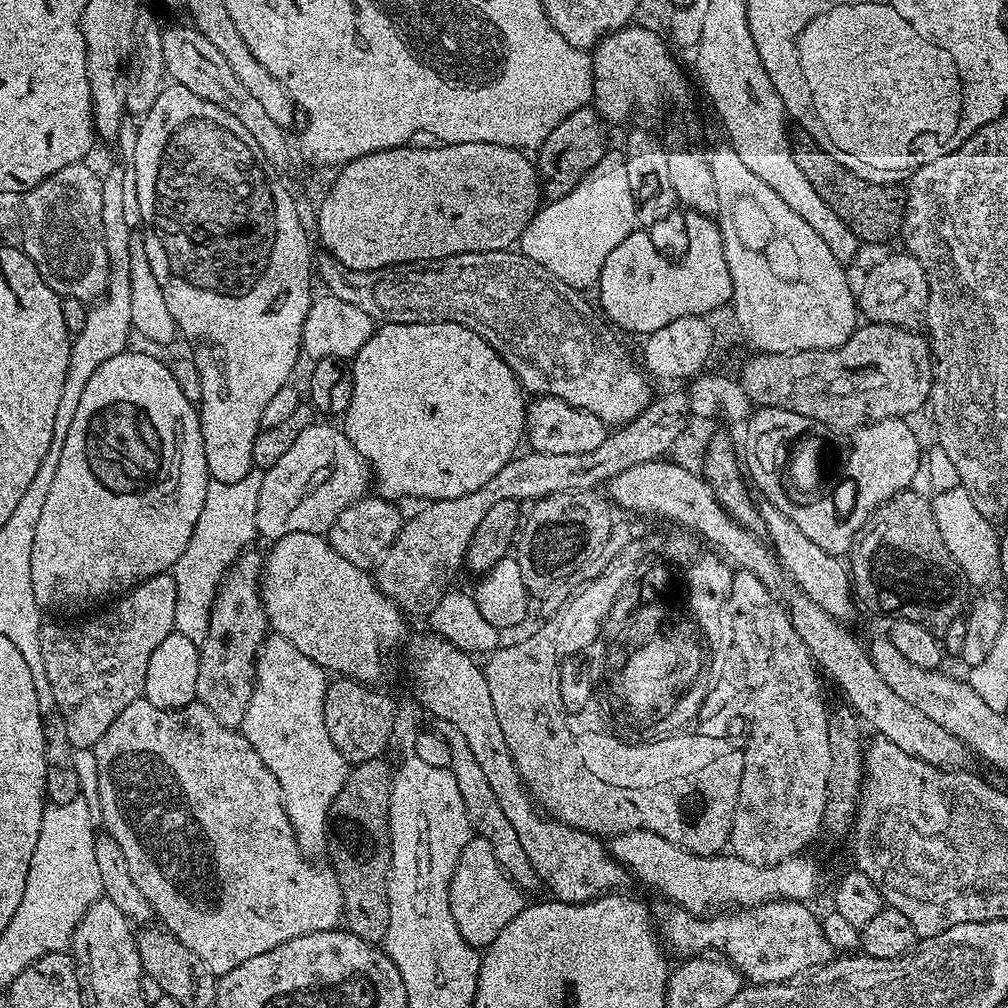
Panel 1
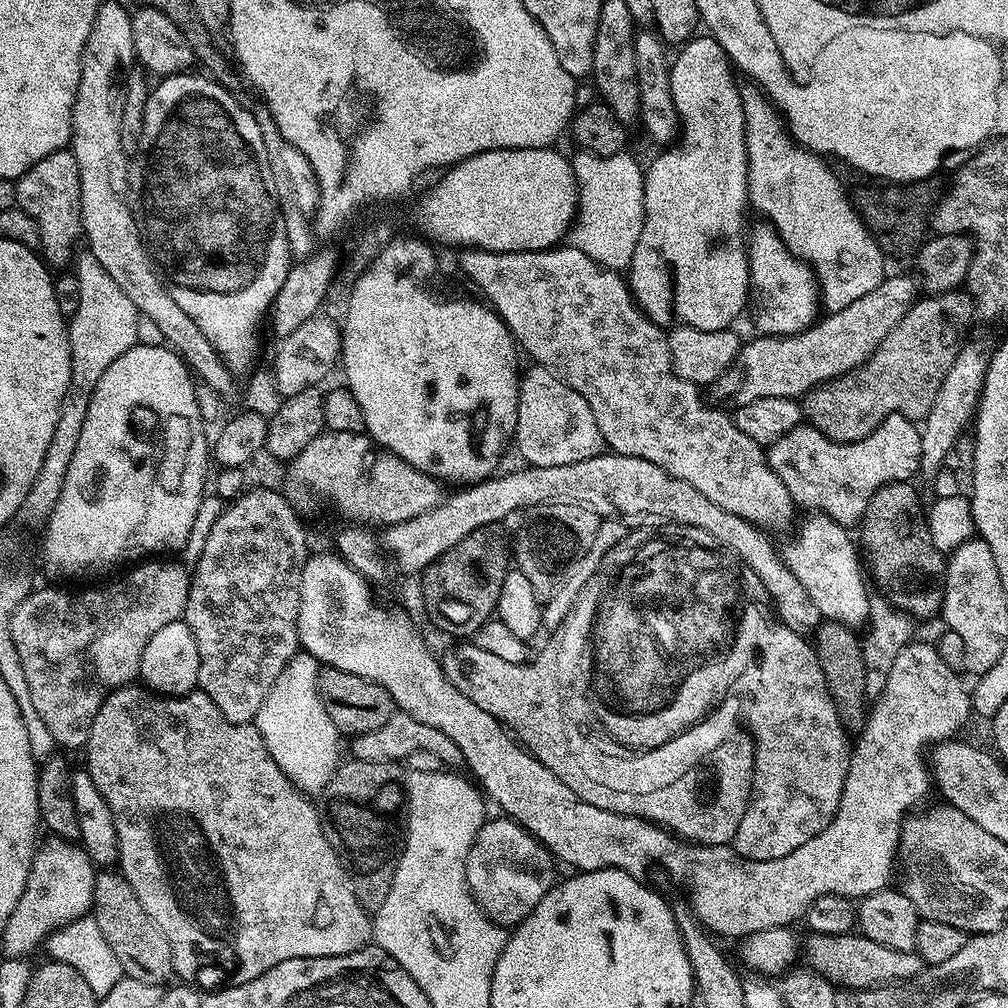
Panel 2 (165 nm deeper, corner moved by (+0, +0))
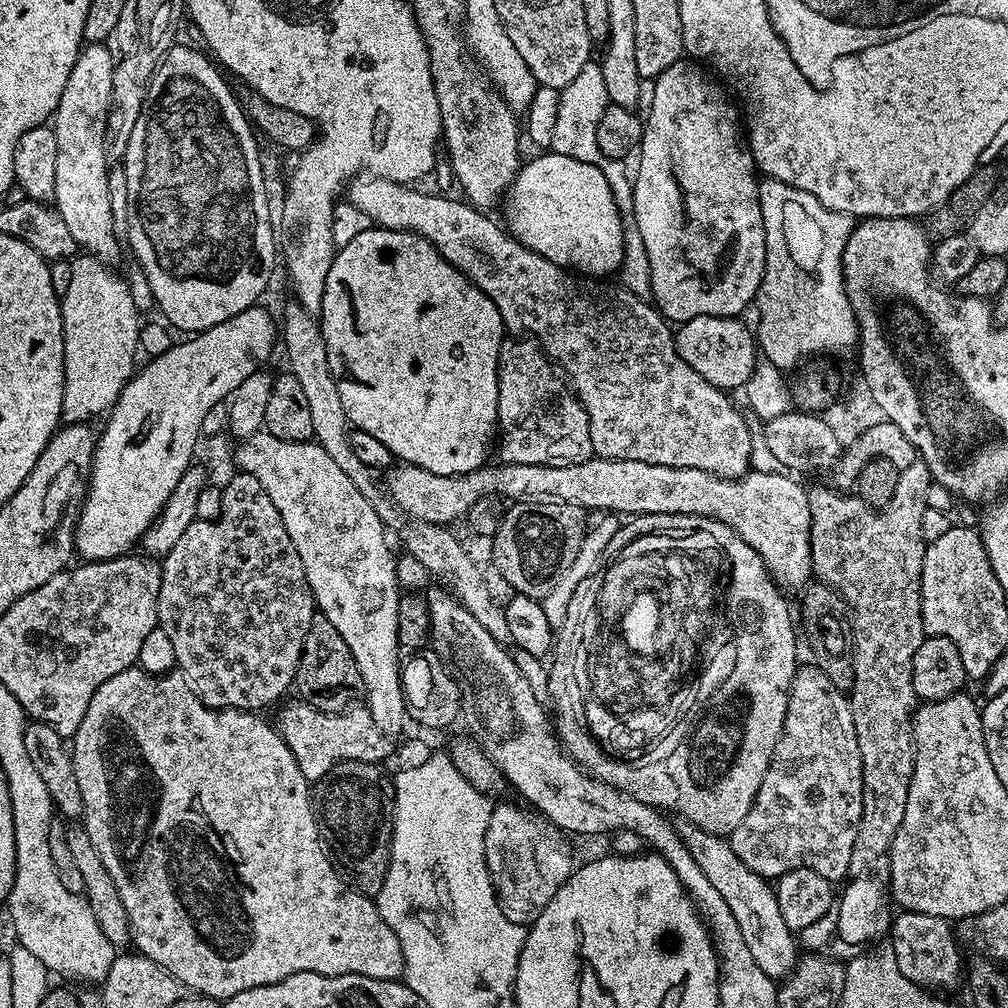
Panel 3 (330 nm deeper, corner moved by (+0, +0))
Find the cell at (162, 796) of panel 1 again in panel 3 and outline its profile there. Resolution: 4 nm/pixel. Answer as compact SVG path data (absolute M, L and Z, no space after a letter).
M133 666L122 670L122 674L114 674L114 678L106 678L106 682L102 682L102 686L98 686L98 690L94 690L94 698L90 698L90 706L86 706L86 714L82 717L76 735L70 740L74 778L78 778L78 790L82 792L82 806L84 807L82 826L86 830L90 842L94 842L94 850L98 852L98 858L102 858L102 866L106 866L106 870L118 890L118 898L122 900L122 906L128 915L131 943L133 945L136 943L135 951L139 955L150 958L150 962L158 962L158 966L162 966L162 970L166 970L171 976L178 978L178 982L182 982L185 989L201 996L212 996L218 1002L228 1000L234 994L242 994L242 990L254 990L254 986L270 986L274 982L282 982L284 978L290 978L290 974L302 974L303 972L326 974L327 976L362 974L366 978L400 980L404 975L404 955L394 930L390 930L390 926L386 926L375 903L369 897L356 891L355 888L351 888L340 875L336 865L332 863L316 825L316 815L312 809L310 781L304 777L302 770L298 770L298 762L294 762L294 754L290 750L290 746L286 746L286 742L280 737L279 731L273 725L271 728L260 716L263 715L256 712L243 712L237 708L206 707L198 693L192 688L192 683L179 670L173 670L162 676L154 676L139 666Z

